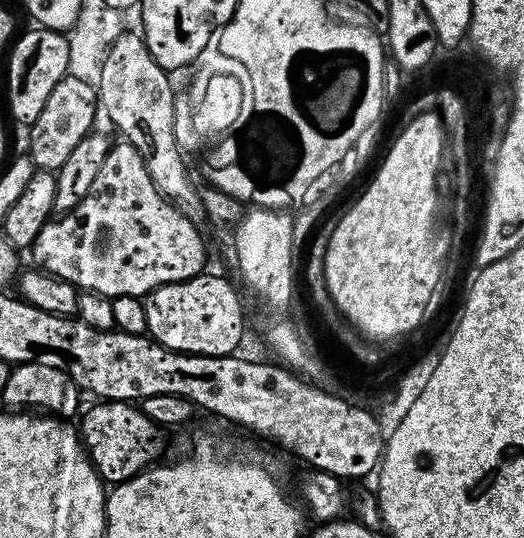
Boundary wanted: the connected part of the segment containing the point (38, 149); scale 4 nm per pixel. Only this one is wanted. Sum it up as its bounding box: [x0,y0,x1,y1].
[26,74,98,173]

